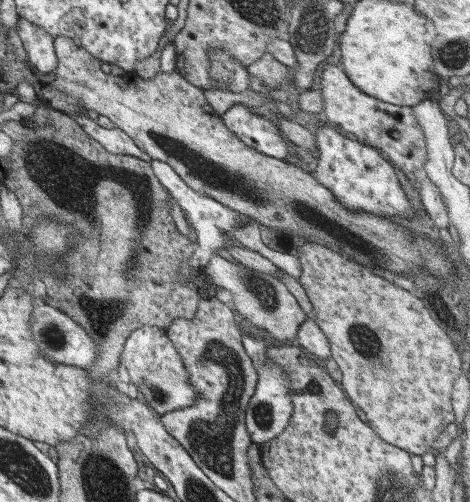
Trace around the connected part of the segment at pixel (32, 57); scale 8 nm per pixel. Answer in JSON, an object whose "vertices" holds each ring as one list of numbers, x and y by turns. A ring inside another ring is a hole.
{"vertices":[[26,19,19,20,18,33,22,39,30,63,43,74,58,67,58,56,55,53,54,37]]}

